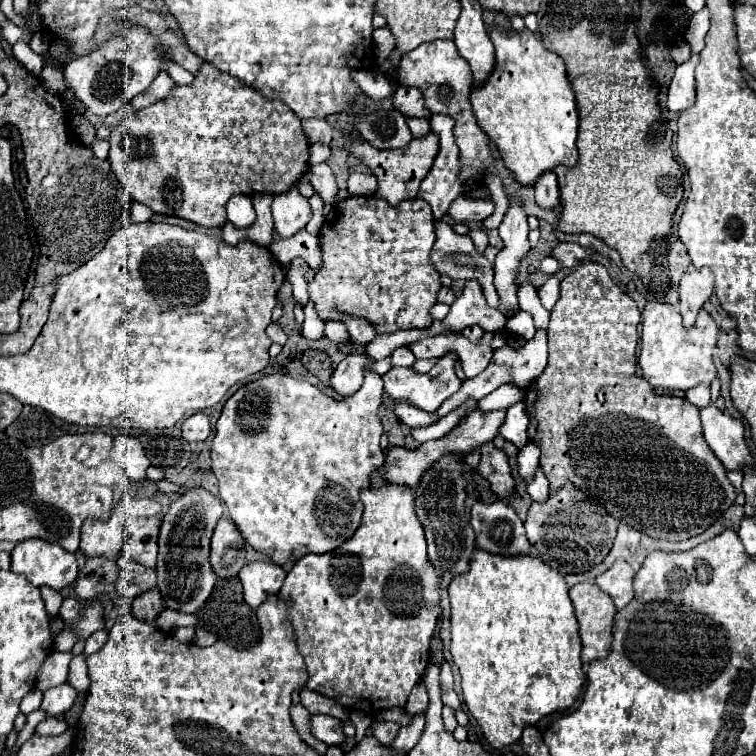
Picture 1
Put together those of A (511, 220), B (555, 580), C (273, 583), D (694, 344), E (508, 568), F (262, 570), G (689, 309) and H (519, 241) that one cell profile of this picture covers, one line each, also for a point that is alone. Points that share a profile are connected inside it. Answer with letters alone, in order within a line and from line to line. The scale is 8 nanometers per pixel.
A H
B E
C F
D
G

